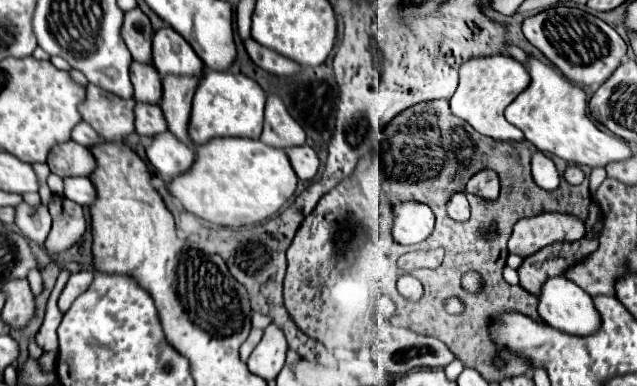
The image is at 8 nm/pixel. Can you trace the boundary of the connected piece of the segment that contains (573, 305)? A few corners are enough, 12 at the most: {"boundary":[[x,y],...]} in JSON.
{"boundary":[[564,277],[538,295],[538,315],[570,335],[592,335],[592,297]]}

